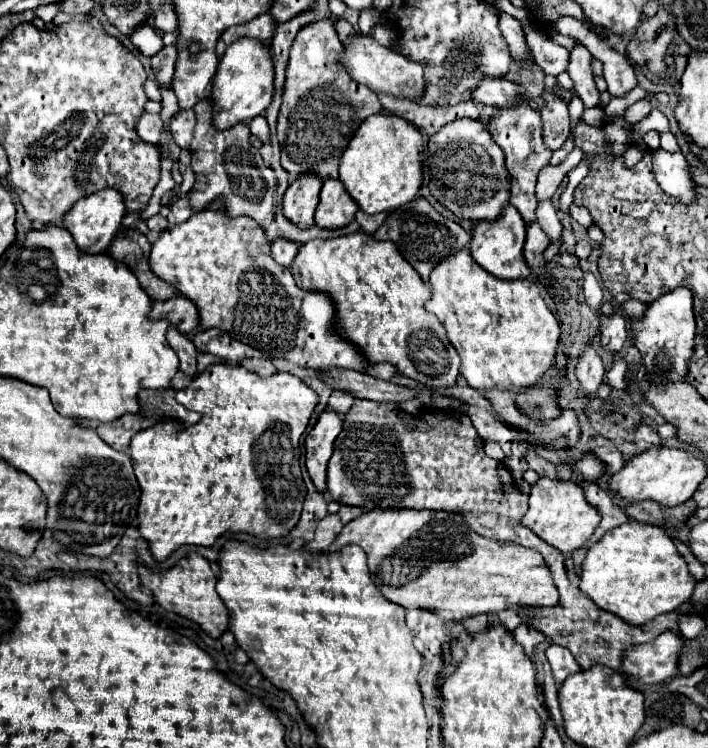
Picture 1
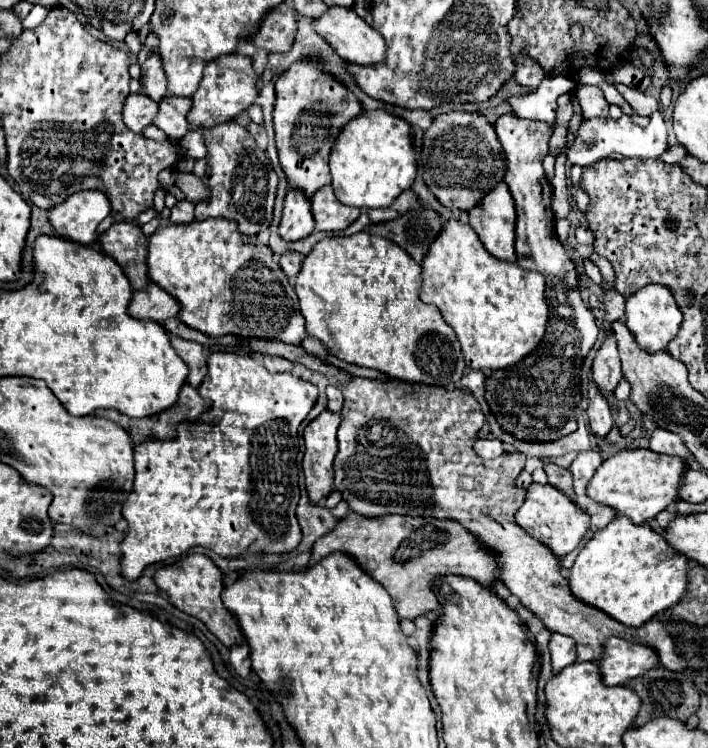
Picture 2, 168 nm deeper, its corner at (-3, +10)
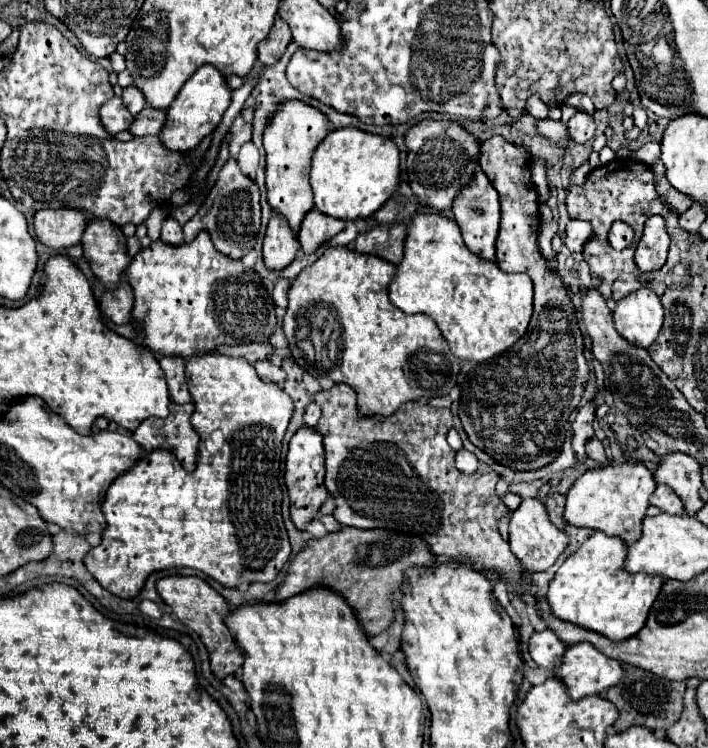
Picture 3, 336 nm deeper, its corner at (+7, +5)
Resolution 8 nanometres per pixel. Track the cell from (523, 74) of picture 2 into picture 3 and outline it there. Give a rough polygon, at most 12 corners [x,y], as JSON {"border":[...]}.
{"border":[[537,96],[527,100],[533,118],[549,118],[549,108]]}

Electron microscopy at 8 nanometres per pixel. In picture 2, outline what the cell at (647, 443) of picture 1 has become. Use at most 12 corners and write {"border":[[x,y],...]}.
{"border":[[653,431],[649,447],[689,463],[689,449],[677,433]]}

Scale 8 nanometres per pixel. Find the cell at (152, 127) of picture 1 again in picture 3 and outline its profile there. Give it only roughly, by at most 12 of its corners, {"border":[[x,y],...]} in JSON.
{"border":[[119,96],[101,104],[99,118],[111,136],[129,130],[133,116]]}

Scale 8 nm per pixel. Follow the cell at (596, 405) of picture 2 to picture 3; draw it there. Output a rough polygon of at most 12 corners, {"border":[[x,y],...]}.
{"border":[[597,438],[587,442],[587,456],[607,464],[605,450]]}

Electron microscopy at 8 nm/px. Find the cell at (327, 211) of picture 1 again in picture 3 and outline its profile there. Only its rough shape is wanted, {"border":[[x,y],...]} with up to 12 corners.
{"border":[[313,208],[299,230],[299,244],[313,254],[345,222]]}

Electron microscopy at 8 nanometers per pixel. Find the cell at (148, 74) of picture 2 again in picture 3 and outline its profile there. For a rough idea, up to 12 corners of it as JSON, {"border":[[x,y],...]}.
{"border":[[133,86],[121,98],[133,116],[145,106],[145,96]]}

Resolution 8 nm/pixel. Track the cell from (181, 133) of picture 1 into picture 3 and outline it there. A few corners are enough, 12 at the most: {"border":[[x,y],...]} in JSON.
{"border":[[145,106],[135,116],[133,136],[159,134],[165,112]]}

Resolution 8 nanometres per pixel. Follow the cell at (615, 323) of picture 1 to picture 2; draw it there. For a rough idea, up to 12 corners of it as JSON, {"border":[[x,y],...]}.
{"border":[[611,331],[593,359],[597,387],[609,397],[621,379]]}

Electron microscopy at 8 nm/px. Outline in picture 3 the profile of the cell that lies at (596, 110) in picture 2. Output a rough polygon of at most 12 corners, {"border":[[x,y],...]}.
{"border":[[577,112],[569,120],[569,138],[585,144],[595,136],[593,116]]}

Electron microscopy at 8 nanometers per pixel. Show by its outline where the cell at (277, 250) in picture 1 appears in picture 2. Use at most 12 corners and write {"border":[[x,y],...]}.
{"border":[[285,251],[279,265],[293,281],[299,273],[301,257],[295,251]]}

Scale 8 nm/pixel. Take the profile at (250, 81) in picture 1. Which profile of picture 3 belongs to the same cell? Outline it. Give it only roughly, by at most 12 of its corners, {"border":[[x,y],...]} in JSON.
{"border":[[201,66],[167,110],[159,134],[173,152],[195,150],[219,126],[231,90]]}

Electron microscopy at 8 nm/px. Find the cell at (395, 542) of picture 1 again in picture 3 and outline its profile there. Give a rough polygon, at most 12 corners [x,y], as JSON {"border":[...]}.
{"border":[[341,528],[291,560],[273,602],[329,588],[371,638],[403,572],[431,566],[419,536]]}

